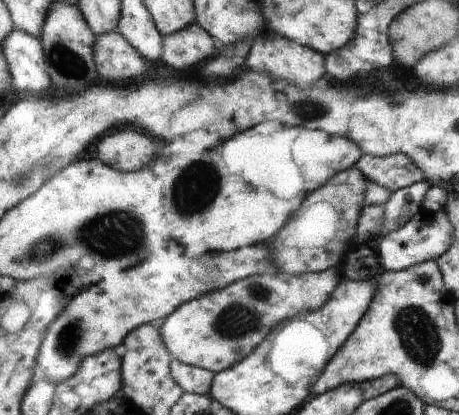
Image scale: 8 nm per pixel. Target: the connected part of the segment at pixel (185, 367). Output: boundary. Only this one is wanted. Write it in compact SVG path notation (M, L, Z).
M175 359L171 364L173 378L183 386L185 392L209 395L212 392L216 374Z

